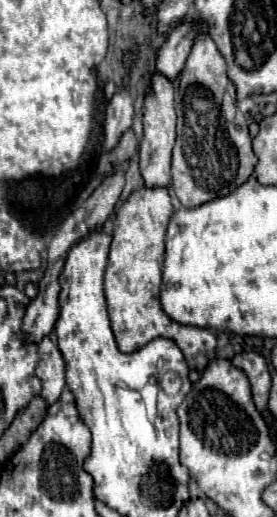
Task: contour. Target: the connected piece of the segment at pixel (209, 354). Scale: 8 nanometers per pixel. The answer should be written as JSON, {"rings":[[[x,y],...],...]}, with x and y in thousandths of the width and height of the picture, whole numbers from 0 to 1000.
{"rings":[[[513,364],[505,371],[477,371],[477,379],[433,398],[397,472],[397,499],[375,530],[390,607],[419,665],[440,681],[491,681],[563,650],[614,654],[664,681],[679,712],[729,723],[780,692],[780,650],[751,634],[700,634],[628,623],[592,607],[578,592],[592,460],[621,410],[628,402],[599,364]]]}

